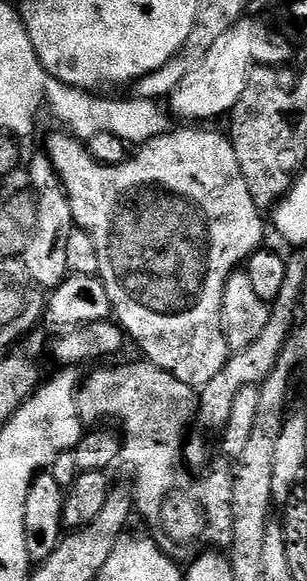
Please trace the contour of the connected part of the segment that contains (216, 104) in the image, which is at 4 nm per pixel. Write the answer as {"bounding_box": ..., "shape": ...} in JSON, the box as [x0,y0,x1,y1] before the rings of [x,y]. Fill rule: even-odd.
{"bounding_box":[168,19,291,123],"shape":[[[243,19],[228,27],[228,31],[208,47],[206,58],[184,75],[180,87],[168,98],[175,118],[187,117],[190,123],[210,123],[213,117],[225,118],[233,113],[236,103],[240,103],[240,95],[244,95],[244,87],[255,72],[254,65],[282,65],[289,59],[291,42],[283,34],[272,32],[265,20],[250,20],[254,21]]]}

